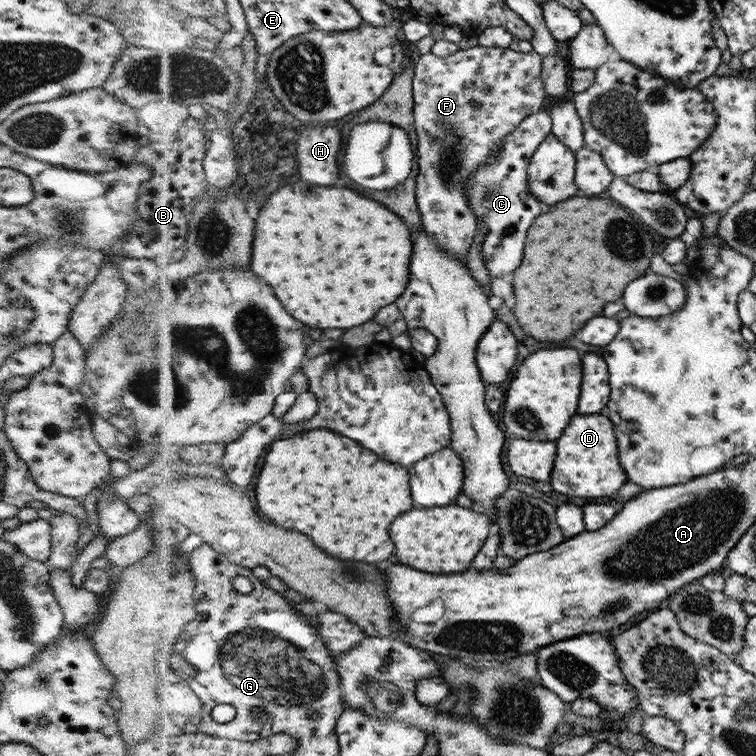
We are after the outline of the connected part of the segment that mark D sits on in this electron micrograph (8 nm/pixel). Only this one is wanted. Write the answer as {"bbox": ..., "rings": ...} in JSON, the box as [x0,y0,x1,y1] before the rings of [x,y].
{"bbox":[549,413,628,499],"rings":[[[596,413],[572,418],[572,426],[567,428],[566,438],[560,438],[560,460],[556,460],[556,472],[553,470],[549,478],[553,489],[576,498],[598,499],[616,495],[628,478],[621,465],[615,424],[607,415]]]}

